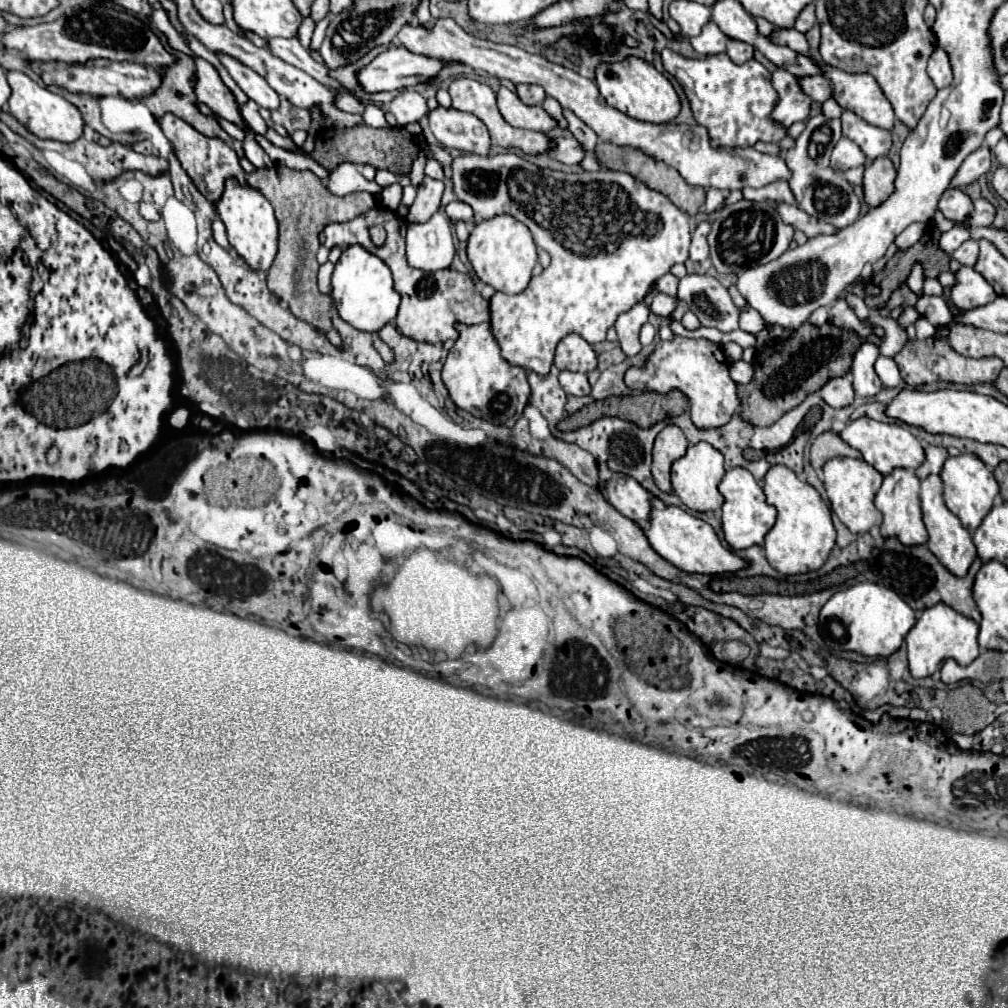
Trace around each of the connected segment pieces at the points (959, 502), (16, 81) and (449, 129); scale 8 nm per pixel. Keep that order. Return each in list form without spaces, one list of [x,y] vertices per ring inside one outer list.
[[[961,454],[947,458],[941,470],[941,480],[943,480],[943,498],[947,508],[973,534],[973,530],[977,530],[977,526],[983,522],[985,514],[989,514],[989,510],[993,508],[993,500],[999,494],[999,484],[975,454]]]
[[[9,72],[7,82],[11,86],[11,98],[9,108],[11,114],[37,138],[41,140],[59,140],[59,142],[75,142],[83,134],[83,120],[79,110],[69,104],[63,96],[49,92],[47,88],[41,88],[37,82],[33,82],[29,76],[21,72]]]
[[[437,106],[429,112],[429,126],[435,138],[449,150],[487,156],[489,132],[487,126],[473,114]]]

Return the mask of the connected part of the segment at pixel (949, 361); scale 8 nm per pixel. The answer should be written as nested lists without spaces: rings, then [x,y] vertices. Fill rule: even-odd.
[[[933,336],[927,338],[923,342],[919,340],[911,340],[903,346],[903,350],[899,354],[893,356],[895,364],[899,366],[899,372],[903,376],[903,380],[909,386],[921,386],[921,384],[929,384],[929,382],[937,382],[937,380],[945,380],[945,382],[957,382],[957,384],[979,384],[979,382],[993,382],[999,372],[1005,368],[1005,364],[999,358],[965,358],[961,354],[957,354],[947,340]]]

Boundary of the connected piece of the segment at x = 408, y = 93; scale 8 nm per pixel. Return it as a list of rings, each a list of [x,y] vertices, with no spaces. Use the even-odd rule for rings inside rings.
[[[405,90],[401,92],[391,104],[389,104],[391,114],[397,118],[399,126],[407,126],[411,122],[419,122],[423,116],[427,116],[429,106],[427,100],[415,92],[415,90]]]

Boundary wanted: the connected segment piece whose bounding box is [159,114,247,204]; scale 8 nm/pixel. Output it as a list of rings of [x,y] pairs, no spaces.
[[[165,114],[159,120],[159,126],[161,126],[163,134],[167,136],[167,140],[171,142],[175,156],[179,158],[183,170],[189,174],[189,178],[193,180],[197,190],[211,204],[217,204],[221,200],[221,194],[225,190],[225,178],[237,178],[241,182],[241,186],[247,184],[245,182],[245,170],[239,166],[239,158],[237,158],[235,150],[231,146],[227,146],[223,140],[207,138],[207,136],[199,134],[195,128],[191,128],[187,122],[183,122],[181,118],[177,118],[173,114]]]

